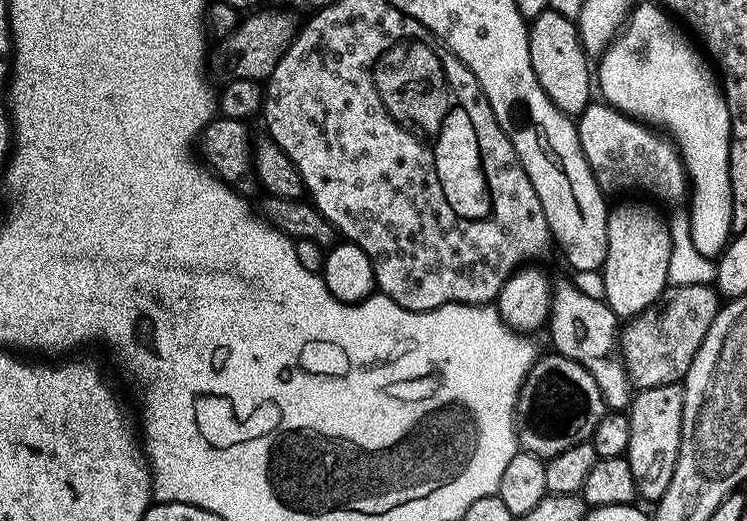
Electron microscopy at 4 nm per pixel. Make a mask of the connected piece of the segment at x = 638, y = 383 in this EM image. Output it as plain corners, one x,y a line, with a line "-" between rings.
686,284
673,287
659,301
658,306
653,307
651,311
641,312
639,316
629,319
625,323
628,325
625,328
623,325
622,331
619,333
618,348
622,353
628,378
633,385
637,389
642,389
683,381
686,370
690,370
690,362
694,358
694,354
702,346
716,313
720,311
721,307
722,300
715,287
707,284

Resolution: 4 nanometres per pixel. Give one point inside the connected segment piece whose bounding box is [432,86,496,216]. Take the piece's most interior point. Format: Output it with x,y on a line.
457,165

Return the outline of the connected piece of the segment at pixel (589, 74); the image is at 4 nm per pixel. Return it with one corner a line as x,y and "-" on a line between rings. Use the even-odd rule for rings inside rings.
555,10
538,14
538,18
528,24
528,49
534,78
538,78
538,86
546,90
546,98
550,98
550,102
569,118
582,115
594,96
594,68
588,65
590,56
580,41
577,21

